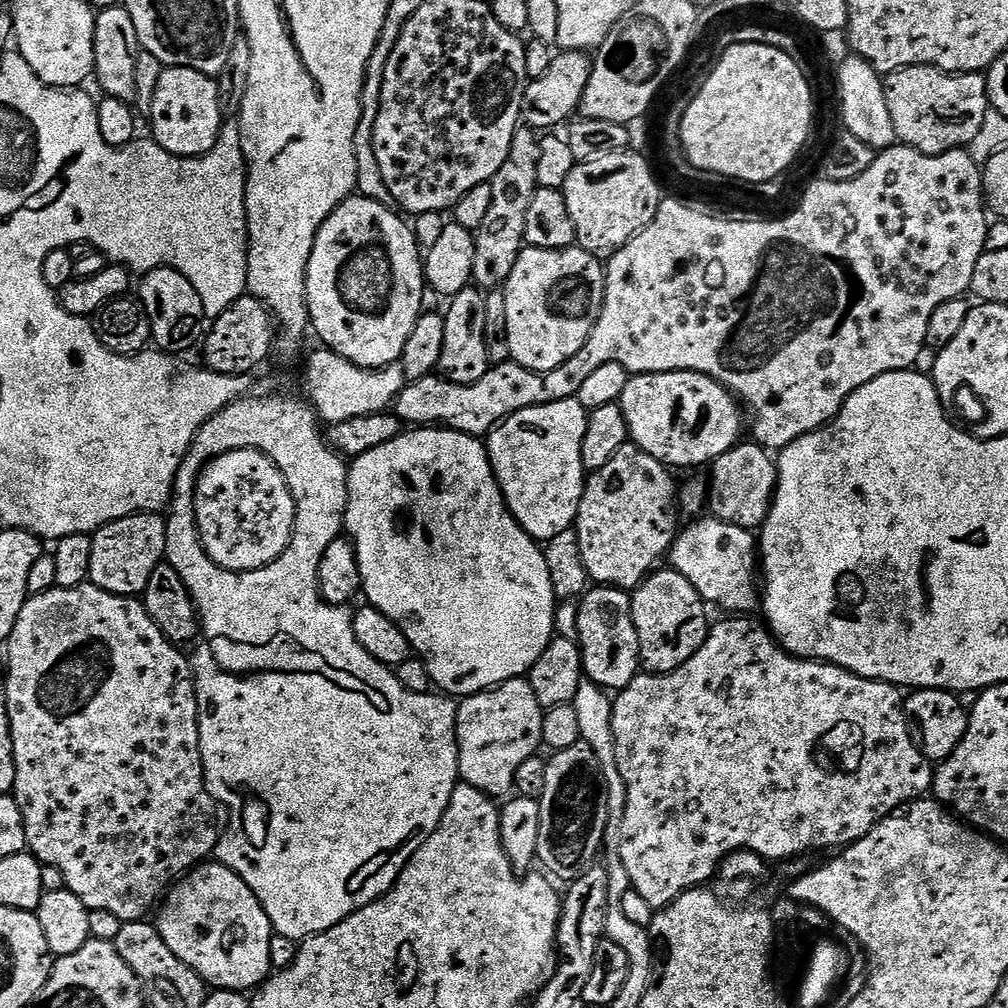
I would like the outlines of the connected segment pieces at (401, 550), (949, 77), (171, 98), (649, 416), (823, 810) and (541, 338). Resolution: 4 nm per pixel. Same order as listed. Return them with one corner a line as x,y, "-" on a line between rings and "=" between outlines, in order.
420,426
415,430
401,431
398,438
382,442
382,446
374,446
374,450
366,450
366,454
355,457
348,469
348,505
344,515
344,532
356,546
360,582
363,595
368,595
367,603
386,614
386,618
390,618
390,622
394,622
394,626
406,634
409,649
426,662
426,670
430,670
433,685
441,693
452,698
463,698
488,688
497,688
507,680
527,677
534,662
542,658
542,650
546,650
548,643
553,640
558,599
552,589
545,549
530,534
526,534
526,530
512,517
483,439
443,426
=
916,64
912,68
899,68
883,77
886,94
886,110
890,110
890,122
894,122
896,139
901,145
918,150
927,156
937,156
955,148
967,149
972,138
977,137
982,120
990,109
987,82
979,72
944,72
930,64
=
165,67
158,78
150,113
157,144
175,156
205,156
220,136
220,88
211,76
193,68
=
641,372
626,382
626,390
622,390
618,403
626,418
631,443
673,469
692,468
695,464
711,465
735,444
741,443
740,431
746,428
745,417
744,420
740,417
741,405
737,397
701,372
=
752,618
724,619
728,620
721,624
713,623
709,627
701,648
688,661
670,673
637,674
626,687
619,689
612,702
614,754
622,782
626,786
626,810
620,819
618,841
620,861
622,866
626,866
630,888
655,910
672,904
692,888
707,885
708,879
717,875
724,857
731,852
757,852
765,861
772,862
800,858
805,855
803,852
812,852
815,848
839,849
855,844
897,808
921,799
932,787
933,765
912,740
908,720
904,716
902,692
897,685
888,684
885,680
867,680
864,676
855,676
836,664
791,656
777,644
776,637
763,623
755,624
748,620
=
525,246
521,248
518,258
514,262
514,270
510,270
508,279
502,285
502,293
504,292
504,336
508,339
508,352
511,363
520,364
526,370
531,372
549,372
558,366
562,366
570,358
574,358
574,354
578,354
578,350
582,350
582,346
586,346
586,338
590,338
590,330
594,330
594,322
598,322
600,311
604,305
604,274
606,268
602,263
601,257
592,256
587,250
579,246
571,248
534,248

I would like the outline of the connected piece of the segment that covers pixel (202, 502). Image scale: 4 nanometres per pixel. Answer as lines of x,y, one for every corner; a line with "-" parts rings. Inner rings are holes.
245,446
244,450
226,450
199,465
202,474
202,482
194,480
192,466
181,467
176,473
174,487
180,492
180,500
188,500
188,516
192,516
192,528
196,528
196,538
202,546
208,546
212,552
212,558
218,566
222,566
222,572
244,572
246,576
257,574
268,568
273,568
278,562
277,549
272,549
272,536
268,533
268,524
264,519
271,512
281,512
285,517
292,518
292,502
290,494
286,492
286,474
278,470
278,464
274,464
268,454
262,454
254,446
-
235,540
245,540
248,545
236,544
233,548
227,548
224,543
232,544

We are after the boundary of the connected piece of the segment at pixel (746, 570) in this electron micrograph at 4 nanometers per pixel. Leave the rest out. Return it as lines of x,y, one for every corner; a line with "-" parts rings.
707,518
692,524
677,535
666,557
670,568
685,576
701,598
709,605
717,604
728,614
748,614
758,604
758,540
749,529
728,524
724,520

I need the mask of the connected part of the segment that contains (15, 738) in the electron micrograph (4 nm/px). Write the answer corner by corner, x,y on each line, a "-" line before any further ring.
91,582
79,584
77,588
54,587
49,592
38,592
29,595
28,600
22,606
22,614
18,614
18,622
14,626
14,630
8,635
6,647
8,647
8,677
4,680
4,704
8,707
8,728
12,731
10,758
18,766
18,778
16,779
14,795
18,806
22,810
22,818
26,826
26,838
28,839
28,851
40,861
41,865
49,864
58,870
62,870
67,891
76,895
90,910
110,910
110,914
117,916
121,922
144,920
147,917
147,912
152,907
153,911
161,903
166,890
171,888
175,881
191,872
196,865
205,863
215,853
216,843
219,842
222,831
221,825
216,825
218,805
212,799
211,794
208,793
204,782
204,763
200,753
200,719
198,718
198,702
196,701
196,678
191,659
187,655
184,657
180,653
183,651
164,637
162,630
158,630
158,626
150,618
150,614
146,614
143,603
139,599
110,594

